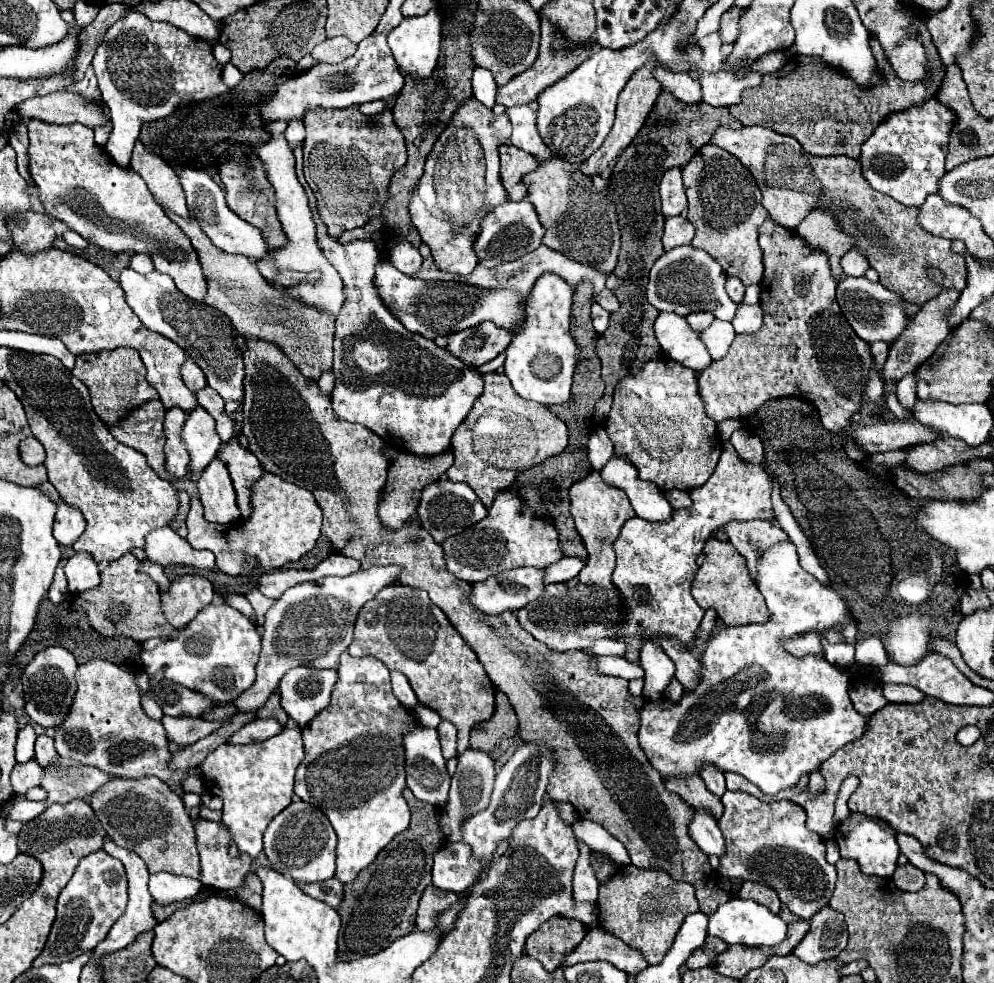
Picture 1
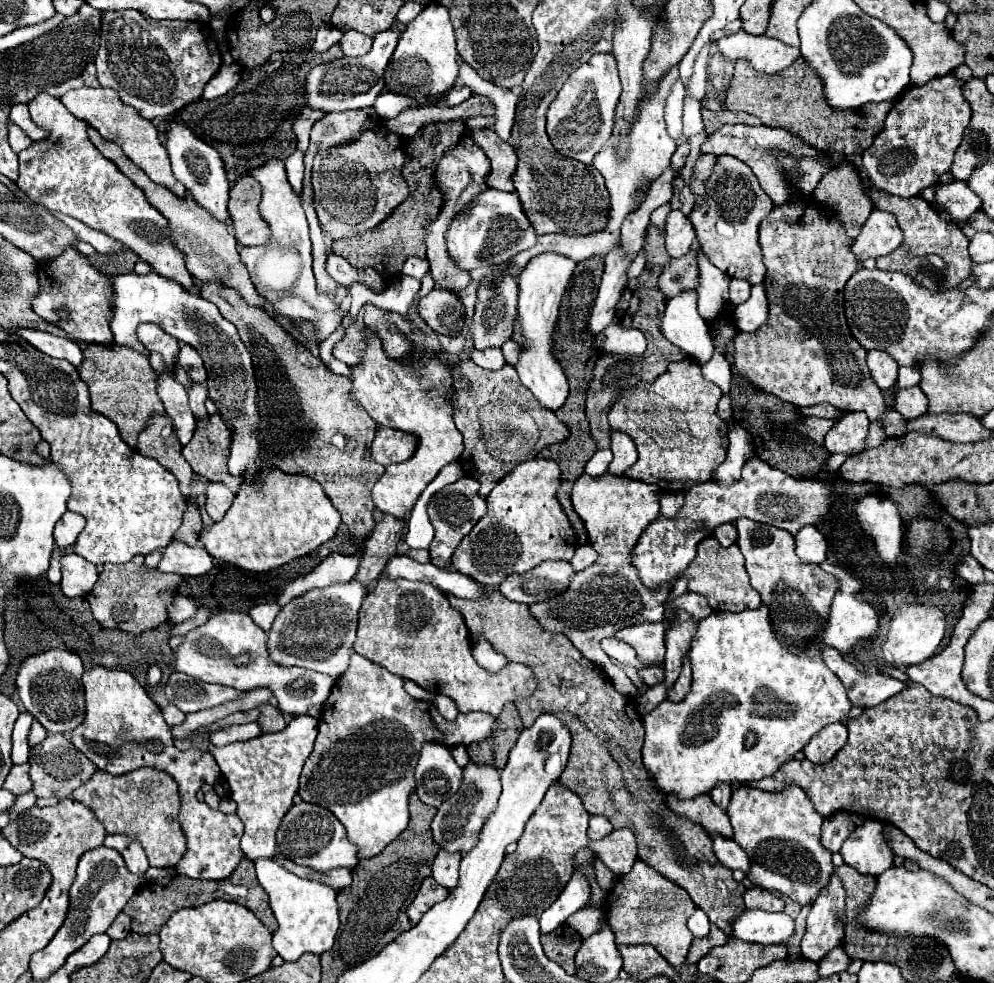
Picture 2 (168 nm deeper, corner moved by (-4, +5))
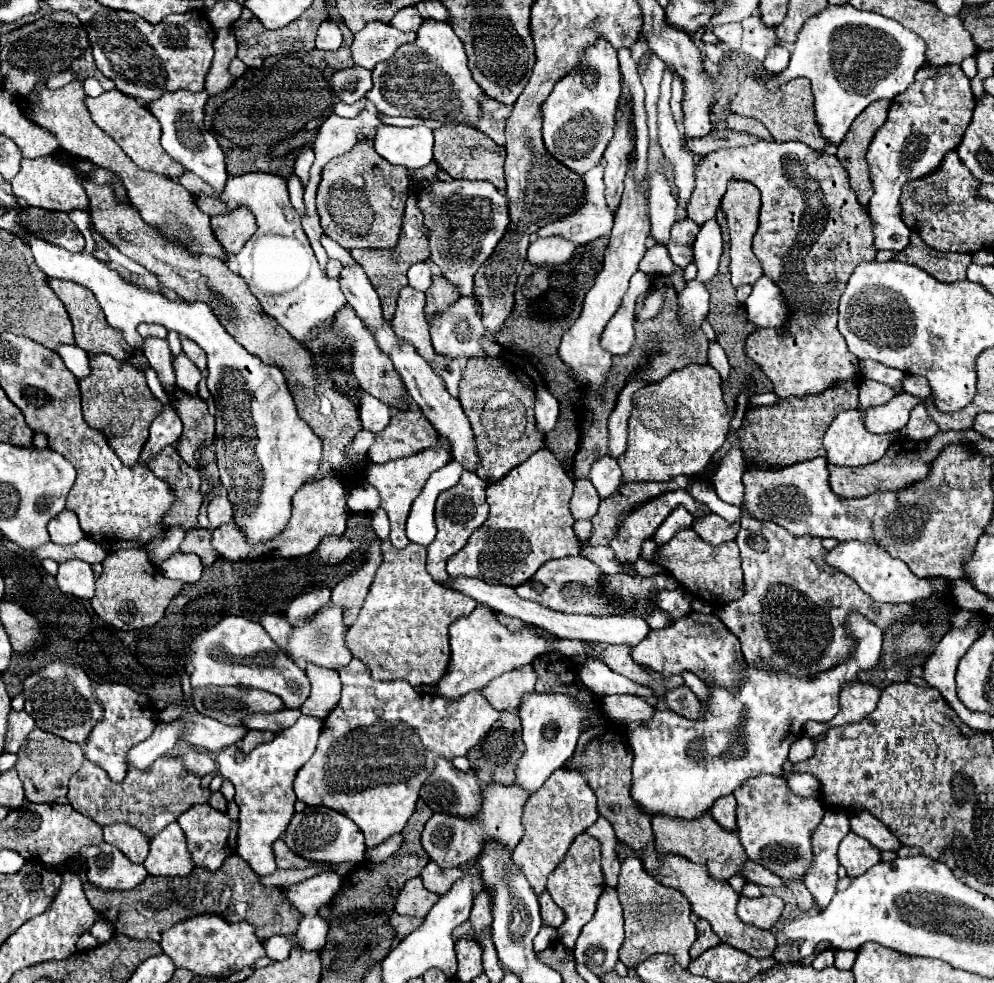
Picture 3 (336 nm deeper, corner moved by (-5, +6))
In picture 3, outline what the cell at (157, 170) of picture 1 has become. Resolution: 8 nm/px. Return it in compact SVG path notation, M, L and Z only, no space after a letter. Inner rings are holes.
M112 90L112 92L104 92L98 98L90 98L86 96L86 106L92 114L92 120L108 134L114 138L114 142L132 158L132 162L136 162L140 168L144 170L154 170L158 174L164 174L168 178L178 180L178 176L184 172L184 166L178 164L176 160L172 160L164 148L160 146L160 122L142 106L138 104L134 98Z

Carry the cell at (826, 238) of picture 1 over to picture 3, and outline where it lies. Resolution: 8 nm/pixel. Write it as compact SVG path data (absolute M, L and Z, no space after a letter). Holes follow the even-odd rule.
M876 100L872 102L852 124L852 132L848 132L848 138L844 138L844 144L838 148L838 160L844 164L844 168L850 174L852 190L856 192L862 206L868 206L868 200L874 194L868 162L866 162L866 150L876 134L876 130L886 122L886 114L890 108L890 100Z

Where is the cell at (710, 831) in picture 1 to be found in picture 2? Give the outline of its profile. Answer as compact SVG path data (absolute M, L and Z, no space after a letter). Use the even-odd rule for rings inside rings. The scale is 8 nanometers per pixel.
M715 835L713 837L713 853L729 869L741 869L741 871L749 869L747 853L729 837Z

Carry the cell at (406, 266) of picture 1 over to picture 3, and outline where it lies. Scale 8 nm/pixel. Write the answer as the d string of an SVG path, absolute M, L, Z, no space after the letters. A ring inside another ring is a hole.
M418 262L418 264L414 264L414 266L408 270L408 280L410 280L410 286L412 286L412 288L426 292L426 288L428 288L430 282L432 282L430 264L428 264L428 262Z

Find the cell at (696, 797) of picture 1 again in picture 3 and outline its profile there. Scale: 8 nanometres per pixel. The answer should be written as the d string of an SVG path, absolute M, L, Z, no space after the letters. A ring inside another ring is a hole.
M710 814L702 816L700 820L670 820L664 816L656 816L652 818L652 830L656 838L656 852L660 856L676 854L690 862L704 864L708 868L708 874L714 880L722 882L728 882L732 876L742 876L742 868L748 856L738 840L738 834L720 828L720 824L716 824L716 820Z

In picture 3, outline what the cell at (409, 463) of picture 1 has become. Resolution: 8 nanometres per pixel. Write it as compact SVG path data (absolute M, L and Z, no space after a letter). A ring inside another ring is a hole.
M374 540L370 544L370 552L368 552L368 560L362 566L362 570L358 570L354 576L344 578L336 588L332 588L332 598L330 604L338 604L344 608L344 626L350 628L356 622L356 616L362 608L362 602L368 594L368 588L374 580L374 574L380 566L380 540Z

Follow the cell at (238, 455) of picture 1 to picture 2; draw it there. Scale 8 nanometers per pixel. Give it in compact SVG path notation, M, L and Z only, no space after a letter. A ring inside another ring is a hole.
M211 415L207 425L197 425L193 439L185 445L183 457L191 469L209 481L223 481L233 493L239 493L243 477L233 477L227 471L233 433L219 415Z

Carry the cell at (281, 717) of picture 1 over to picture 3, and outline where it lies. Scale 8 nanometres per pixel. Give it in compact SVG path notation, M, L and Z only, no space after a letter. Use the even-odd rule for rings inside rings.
M248 730L248 734L246 734L246 736L242 738L242 742L238 744L238 748L240 748L242 754L248 754L248 752L252 752L258 744L274 740L274 736L276 736L276 734L272 734L272 732L254 732L254 730Z

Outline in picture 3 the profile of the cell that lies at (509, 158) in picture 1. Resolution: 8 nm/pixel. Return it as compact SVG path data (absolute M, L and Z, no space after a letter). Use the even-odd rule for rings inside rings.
M456 124L456 126L440 126L434 130L434 162L452 178L466 180L488 180L500 192L504 192L504 158L506 152L494 140L484 136L478 128Z

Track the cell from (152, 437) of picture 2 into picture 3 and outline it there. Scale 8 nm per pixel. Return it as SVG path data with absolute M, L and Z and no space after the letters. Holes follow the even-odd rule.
M166 446L150 464L148 468L164 480L170 490L176 496L176 502L170 506L170 510L164 514L164 526L174 528L180 526L184 530L192 530L198 526L198 510L202 504L202 494L200 494L200 482L202 476L196 468L188 466L174 446Z

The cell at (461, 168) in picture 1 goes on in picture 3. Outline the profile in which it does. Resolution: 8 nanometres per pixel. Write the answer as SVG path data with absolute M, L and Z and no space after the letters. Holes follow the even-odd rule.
M434 276L432 286L426 290L426 306L424 306L426 320L432 322L436 314L444 312L458 298L460 294L456 292L456 288L452 288L452 284L448 284L448 280L442 280L442 276Z

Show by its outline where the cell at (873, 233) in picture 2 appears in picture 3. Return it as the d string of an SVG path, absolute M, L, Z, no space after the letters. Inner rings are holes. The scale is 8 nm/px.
M924 64L916 72L916 80L892 100L888 118L876 132L866 160L872 172L874 196L870 198L868 212L874 222L874 244L878 250L904 250L910 242L910 230L900 220L900 192L908 180L920 178L934 172L944 154L954 150L970 120L976 106L976 98L970 90L970 78L960 66L932 66Z

